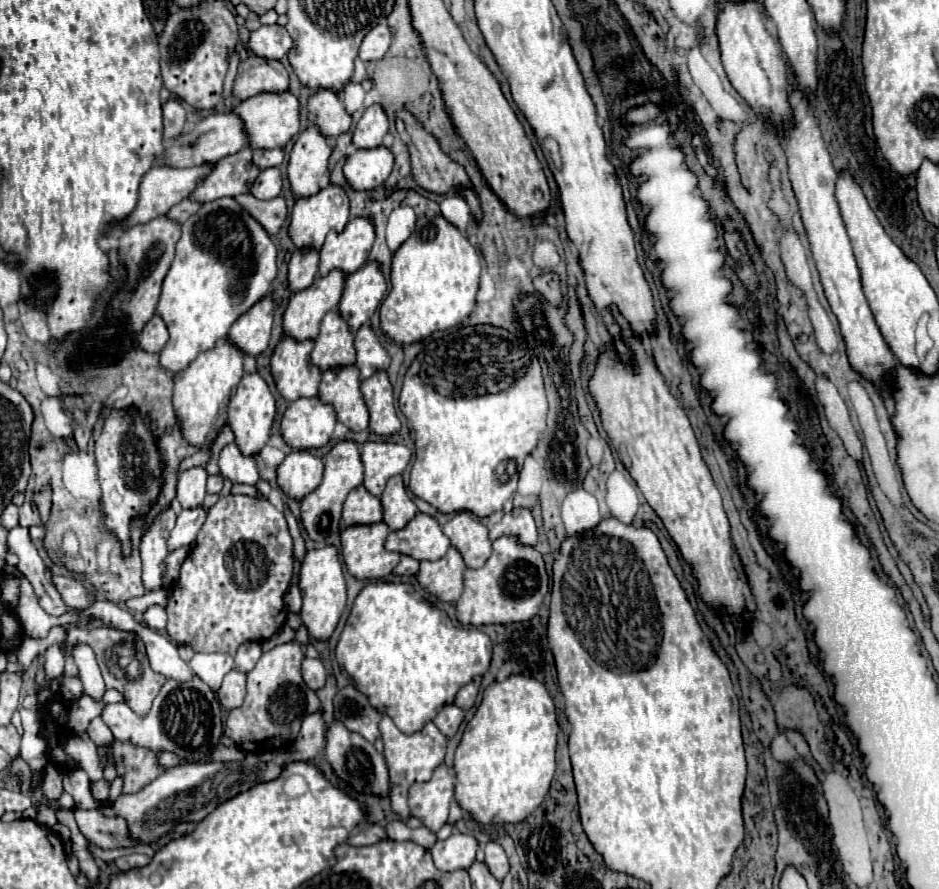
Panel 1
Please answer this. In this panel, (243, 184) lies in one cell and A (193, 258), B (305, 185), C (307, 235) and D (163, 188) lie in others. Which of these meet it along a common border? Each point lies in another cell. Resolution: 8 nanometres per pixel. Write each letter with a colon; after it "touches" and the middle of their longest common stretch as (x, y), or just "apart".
A: touches (218, 198)
B: apart
C: apart
D: touches (202, 180)

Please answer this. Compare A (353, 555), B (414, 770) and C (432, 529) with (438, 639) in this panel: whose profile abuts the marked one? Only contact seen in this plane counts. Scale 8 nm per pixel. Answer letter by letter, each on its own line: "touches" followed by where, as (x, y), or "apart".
A: touches (376, 579)
B: touches (400, 728)
C: apart

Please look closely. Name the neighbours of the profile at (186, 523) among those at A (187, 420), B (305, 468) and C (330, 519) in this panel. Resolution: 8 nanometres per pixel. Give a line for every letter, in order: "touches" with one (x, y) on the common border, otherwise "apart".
A: apart
B: apart
C: apart

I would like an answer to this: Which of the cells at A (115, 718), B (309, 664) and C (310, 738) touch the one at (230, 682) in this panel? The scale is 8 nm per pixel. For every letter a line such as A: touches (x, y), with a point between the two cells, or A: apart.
A: touches (218, 699)
B: apart
C: apart

